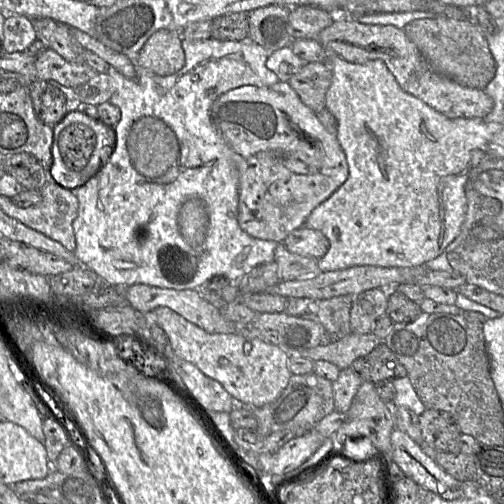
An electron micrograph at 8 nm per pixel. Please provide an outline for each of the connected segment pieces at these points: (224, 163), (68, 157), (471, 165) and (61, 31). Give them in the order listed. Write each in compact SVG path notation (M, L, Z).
M210 38L193 41L182 39L181 43L185 53L185 65L174 74L160 76L137 66L136 77L129 79L113 69L117 90L113 93L109 102L117 106L121 113L119 122L114 125L116 129L115 147L107 163L96 175L90 178L84 185L71 190L78 200L78 213L73 222L76 242L74 253L77 260L82 266L93 271L108 285L115 288L127 288L134 284L146 284L177 290L198 289L214 276L222 276L231 283L237 283L254 267L275 261L274 254L279 243L252 237L239 226L239 173L222 135L213 124L210 116L213 103L222 94L241 86L264 87L276 84L279 81L277 75L266 67L269 53L265 48L250 40L228 41Z
M79 123L65 127L58 138L58 148L65 166L72 171L81 171L94 151L96 135L94 131Z
M327 52L325 63L332 72L325 108L337 120L336 137L345 153L349 174L333 194L312 210L303 224L323 233L329 243L325 255L317 260L317 271L364 265L422 266L442 254L459 235L467 209L466 182L482 162L499 159L489 155L489 144L503 125L483 118L446 117L405 92L381 60L354 64Z
M51 18L32 19L36 38L69 62L84 62L85 49L76 41L69 26Z

